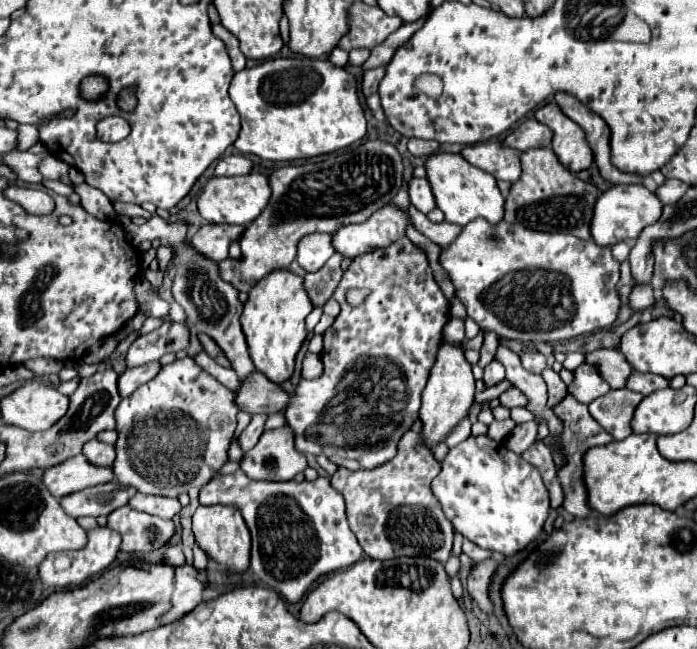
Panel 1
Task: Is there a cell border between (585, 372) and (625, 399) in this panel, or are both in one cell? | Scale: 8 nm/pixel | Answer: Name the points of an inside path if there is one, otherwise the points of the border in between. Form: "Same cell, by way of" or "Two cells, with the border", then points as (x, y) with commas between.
Two cells, with the border (589, 405), (590, 402), (593, 402), (596, 398), (600, 398), (600, 396), (603, 396), (604, 394), (607, 394), (611, 389)

